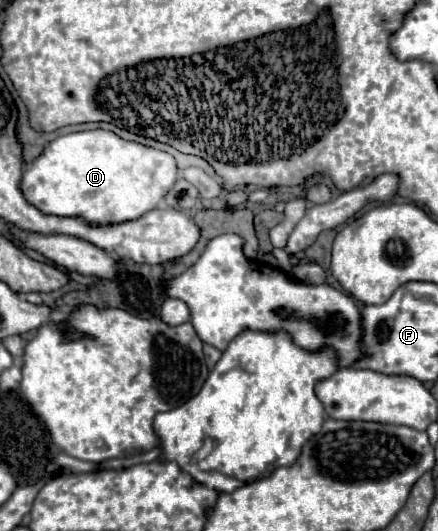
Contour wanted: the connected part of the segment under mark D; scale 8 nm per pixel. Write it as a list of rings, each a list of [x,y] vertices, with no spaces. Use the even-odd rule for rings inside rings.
[[[81,131],[81,133],[69,133],[63,137],[57,137],[49,143],[49,147],[37,157],[21,179],[21,191],[27,197],[29,203],[33,203],[37,209],[49,215],[61,215],[71,217],[79,215],[85,221],[93,225],[107,225],[107,223],[123,223],[131,219],[139,219],[151,209],[157,209],[169,189],[177,181],[177,163],[173,155],[135,143],[125,141],[113,131]]]

